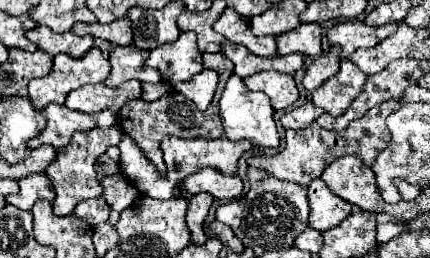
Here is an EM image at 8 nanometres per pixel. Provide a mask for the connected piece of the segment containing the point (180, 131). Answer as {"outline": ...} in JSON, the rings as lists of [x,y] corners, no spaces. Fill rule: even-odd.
{"outline":[[[218,52],[218,54],[202,54],[202,58],[204,58],[204,66],[206,68],[220,72],[220,82],[218,82],[214,100],[210,102],[208,110],[204,110],[204,112],[198,110],[180,92],[172,90],[168,96],[162,96],[154,104],[126,104],[118,112],[118,124],[138,142],[138,146],[144,152],[144,156],[158,168],[158,172],[162,176],[166,174],[166,164],[162,160],[162,148],[160,148],[160,144],[162,144],[162,140],[166,136],[178,136],[178,138],[220,138],[220,136],[224,136],[224,128],[222,128],[220,114],[218,114],[218,100],[222,96],[222,90],[224,90],[226,80],[234,72],[234,64],[222,52]]]}

